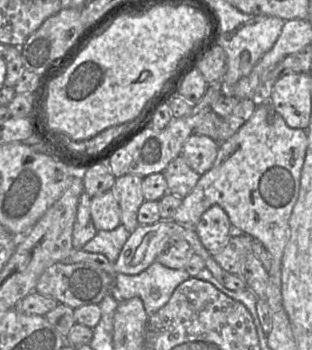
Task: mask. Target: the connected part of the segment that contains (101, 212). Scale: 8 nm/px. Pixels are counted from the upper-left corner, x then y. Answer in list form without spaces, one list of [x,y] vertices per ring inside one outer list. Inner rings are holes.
[[[114,187],[90,199],[90,213],[97,231],[111,231],[121,224],[119,202]]]

